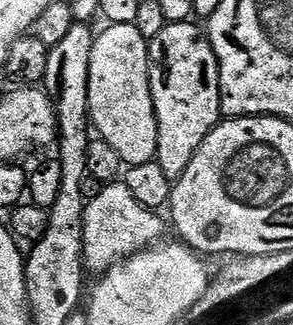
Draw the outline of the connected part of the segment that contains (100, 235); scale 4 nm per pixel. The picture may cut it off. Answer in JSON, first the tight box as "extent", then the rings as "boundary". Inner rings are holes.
{"extent":[84,181,165,276],"boundary":[[[125,181],[107,183],[96,198],[87,201],[84,209],[85,269],[98,276],[119,262],[155,245],[164,232],[165,219],[159,213],[144,208],[129,191]]]}

